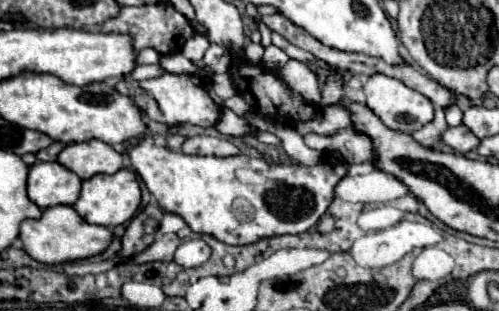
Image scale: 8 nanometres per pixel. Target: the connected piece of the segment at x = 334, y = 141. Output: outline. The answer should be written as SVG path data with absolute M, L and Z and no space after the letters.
M354 126L342 128L332 136L322 136L322 134L306 134L304 142L314 148L314 150L330 150L330 152L340 152L348 164L360 164L366 160L372 160L374 156L374 146L372 138L368 134L358 132Z

